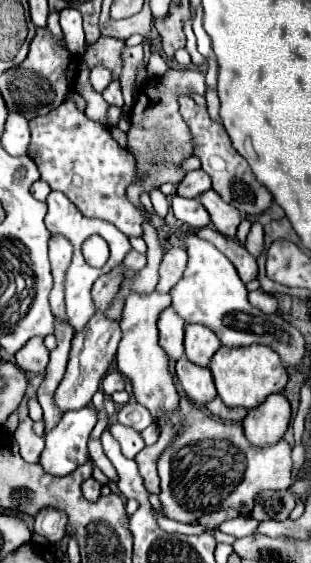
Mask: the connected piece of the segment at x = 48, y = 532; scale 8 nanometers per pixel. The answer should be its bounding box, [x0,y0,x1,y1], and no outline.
[35,508,67,544]

